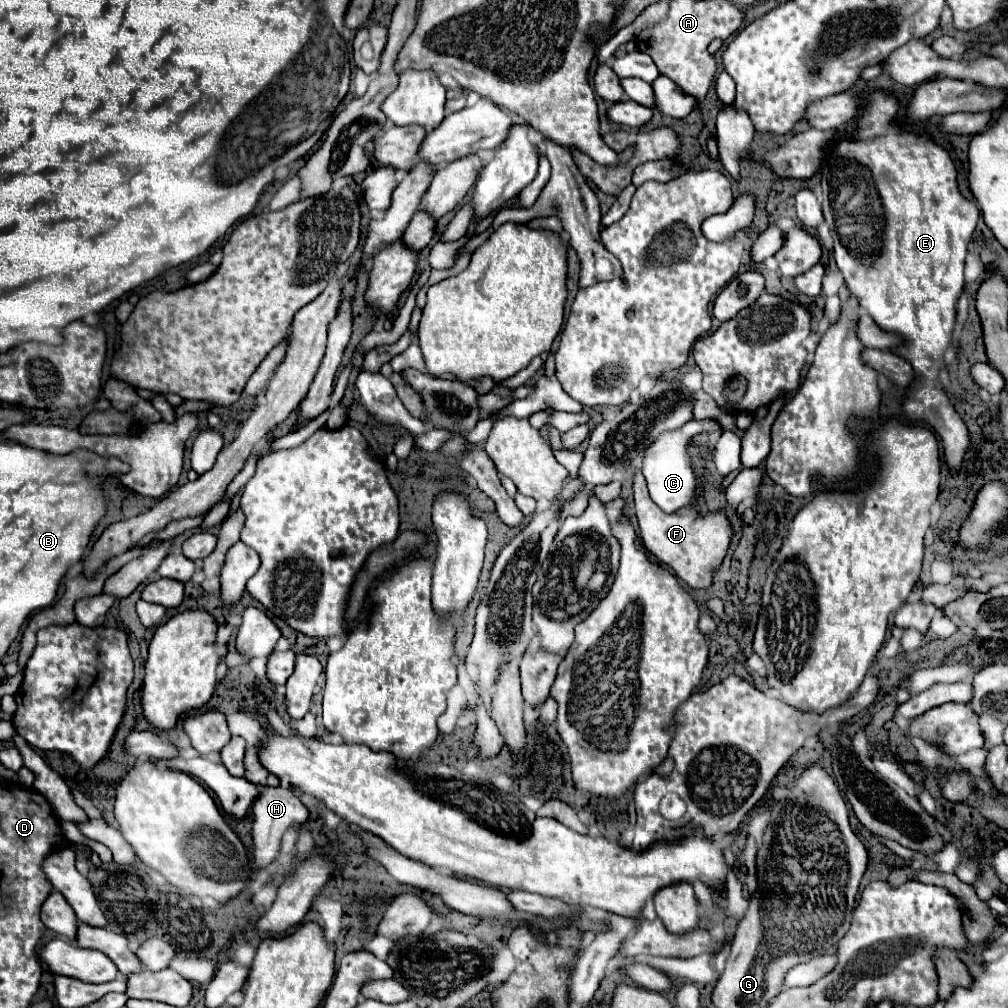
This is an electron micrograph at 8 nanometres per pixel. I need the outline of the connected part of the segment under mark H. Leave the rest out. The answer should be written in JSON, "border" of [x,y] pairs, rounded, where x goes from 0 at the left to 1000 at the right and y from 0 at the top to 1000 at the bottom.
{"border":[[[260,780],[260,786],[256,788],[256,792],[252,794],[252,800],[250,800],[250,808],[252,808],[252,821],[250,821],[250,831],[252,831],[252,853],[254,853],[254,859],[256,861],[262,861],[266,859],[276,843],[278,843],[278,833],[280,833],[280,827],[290,819],[290,817],[302,817],[306,813],[306,804],[304,800],[298,796],[298,792],[292,788],[292,784],[288,780],[272,780],[272,782],[262,782]]]}

